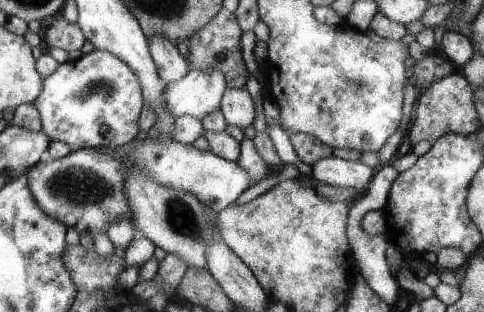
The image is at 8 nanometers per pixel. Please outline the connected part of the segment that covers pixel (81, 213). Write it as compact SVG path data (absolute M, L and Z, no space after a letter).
M157 137L133 139L130 143L116 148L79 148L67 155L56 157L53 161L37 162L26 169L29 179L29 189L37 203L53 220L59 220L66 229L73 229L85 243L92 242L98 233L106 233L108 225L113 220L127 217L128 192L125 191L126 179L132 177L132 172L142 172L159 185L179 189L190 193L199 203L206 204L211 210L220 212L237 196L257 182L235 162L227 161L223 156L216 155L210 150L201 151L191 144L182 144L171 140L161 140Z

